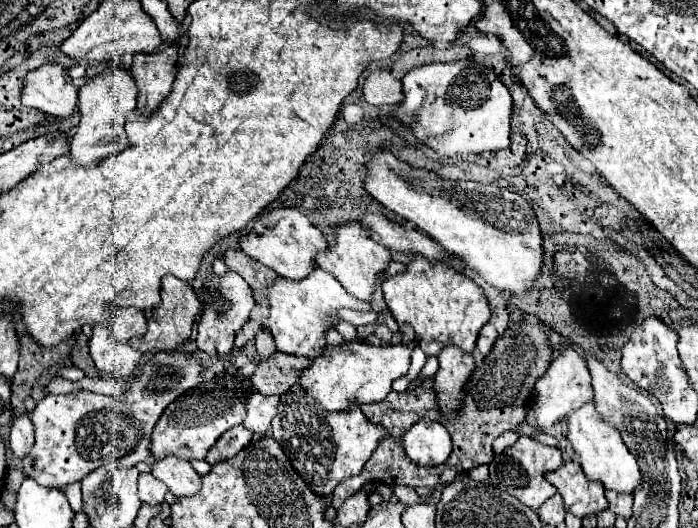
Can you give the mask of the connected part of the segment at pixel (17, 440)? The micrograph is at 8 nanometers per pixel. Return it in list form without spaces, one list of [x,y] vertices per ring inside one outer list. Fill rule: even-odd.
[[[27,414],[17,416],[17,418],[13,420],[9,440],[11,440],[11,450],[13,450],[13,454],[15,454],[19,460],[23,460],[23,458],[29,454],[29,450],[33,448],[33,444],[35,444],[33,424],[31,424],[31,420],[29,420]]]

